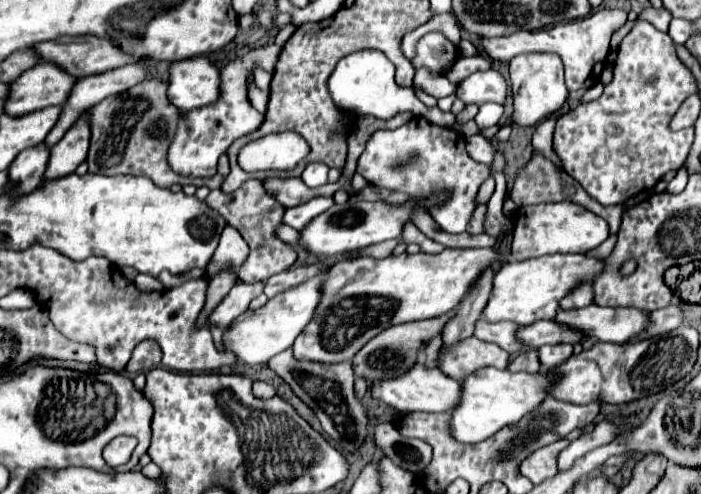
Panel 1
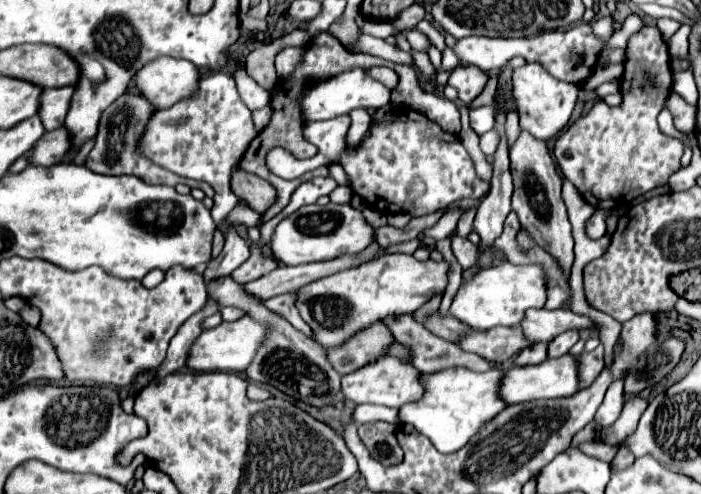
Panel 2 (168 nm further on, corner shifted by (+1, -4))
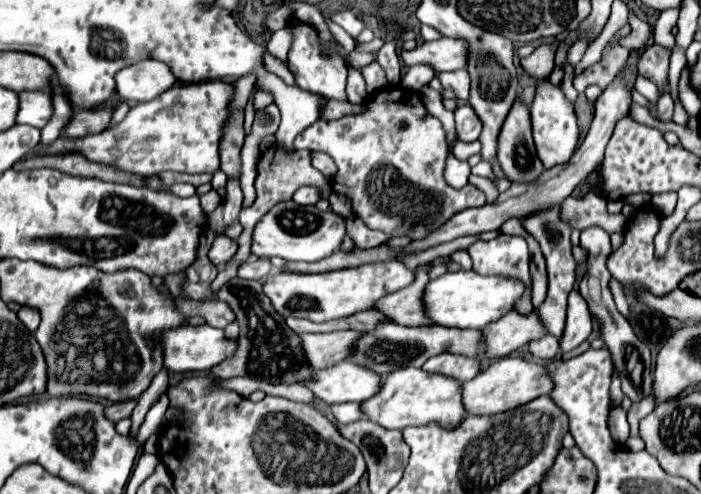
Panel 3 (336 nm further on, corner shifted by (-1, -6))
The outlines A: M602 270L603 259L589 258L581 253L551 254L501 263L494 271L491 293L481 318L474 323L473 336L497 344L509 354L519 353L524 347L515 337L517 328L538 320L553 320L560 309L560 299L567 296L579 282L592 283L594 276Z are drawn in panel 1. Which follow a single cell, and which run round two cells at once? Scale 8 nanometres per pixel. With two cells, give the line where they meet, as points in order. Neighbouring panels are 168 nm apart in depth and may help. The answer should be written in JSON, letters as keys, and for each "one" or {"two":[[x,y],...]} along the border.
{"A":{"two":[[481,317],[483,316],[491,322],[507,320],[519,325]]}}

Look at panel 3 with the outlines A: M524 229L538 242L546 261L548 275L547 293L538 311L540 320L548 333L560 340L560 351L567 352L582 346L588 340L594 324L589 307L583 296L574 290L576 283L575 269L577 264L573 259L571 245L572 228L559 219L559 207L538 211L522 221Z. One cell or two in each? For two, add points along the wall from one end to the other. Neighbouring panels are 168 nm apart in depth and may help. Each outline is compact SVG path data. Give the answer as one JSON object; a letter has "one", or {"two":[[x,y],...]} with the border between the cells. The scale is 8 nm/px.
{"A":{"two":[[573,290],[567,297],[565,324],[560,339]]}}

